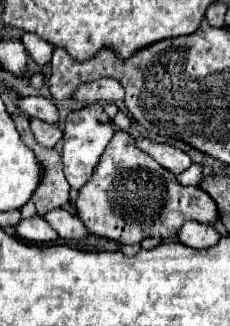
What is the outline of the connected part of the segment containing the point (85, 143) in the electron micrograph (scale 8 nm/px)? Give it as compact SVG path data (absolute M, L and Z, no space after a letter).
M91 103L91 105L85 105L79 111L69 113L67 123L65 123L65 131L63 131L63 153L61 153L61 159L63 159L65 177L67 177L69 185L75 191L79 191L87 183L87 179L91 179L91 173L97 167L107 143L111 141L111 135L113 135L113 129L109 125L109 117L107 117L103 105Z

